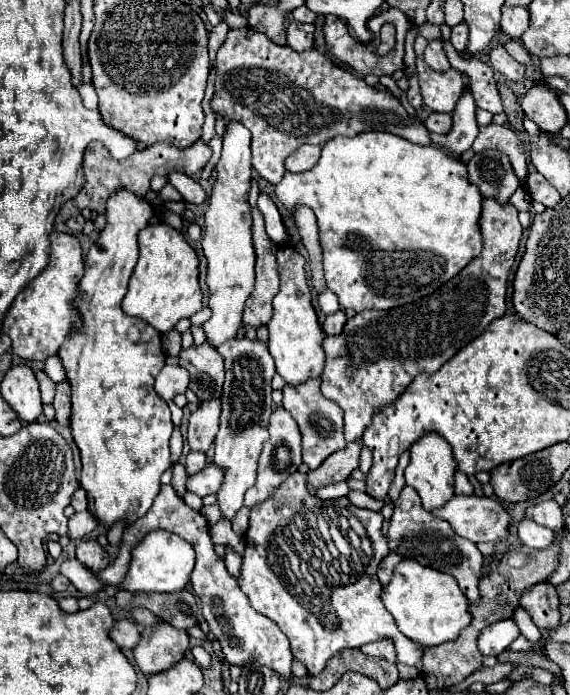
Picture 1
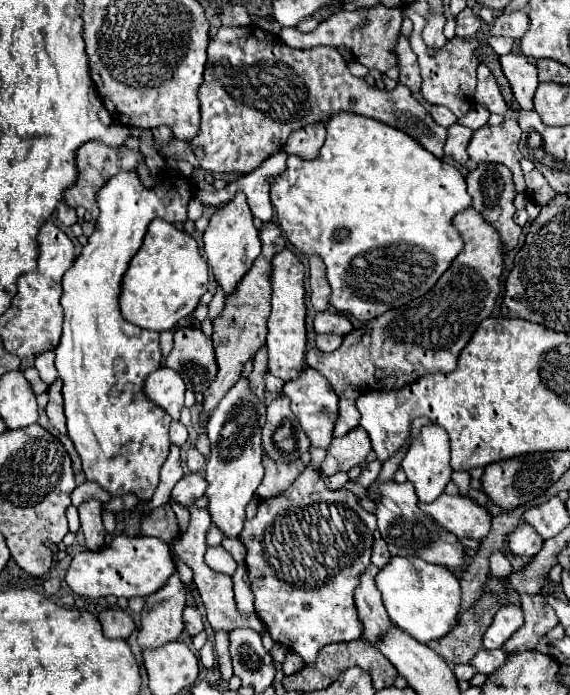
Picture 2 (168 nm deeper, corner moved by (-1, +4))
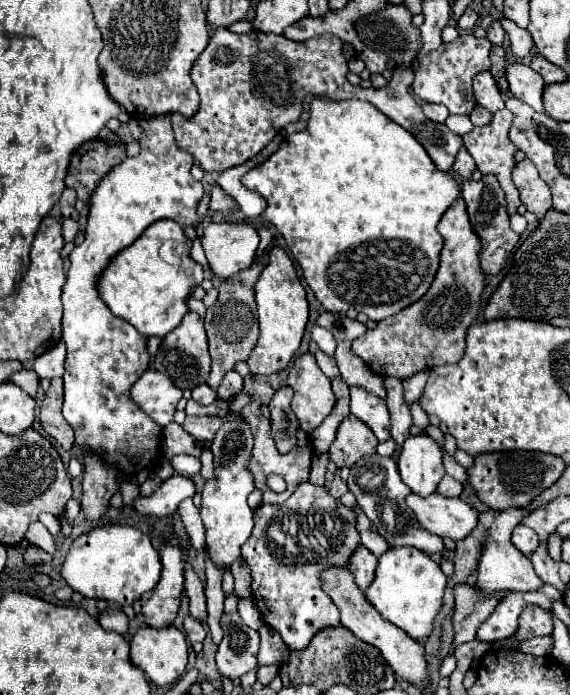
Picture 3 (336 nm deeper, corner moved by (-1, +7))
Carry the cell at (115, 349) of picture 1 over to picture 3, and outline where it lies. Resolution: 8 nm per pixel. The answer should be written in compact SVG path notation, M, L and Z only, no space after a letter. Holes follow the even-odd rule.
M154 116L148 120L140 120L144 134L140 138L140 154L136 158L126 158L102 182L98 190L94 190L88 224L86 224L86 238L78 244L70 254L70 268L66 274L66 284L62 288L62 304L64 304L64 318L62 318L62 340L66 342L66 362L63 375L64 402L62 414L66 422L74 428L78 448L90 448L94 454L100 454L106 464L122 470L124 474L134 474L140 470L150 470L156 466L160 458L160 440L162 440L162 426L158 426L150 416L146 416L130 398L132 384L148 370L150 354L148 354L148 338L142 336L128 320L116 318L110 308L104 304L98 292L98 282L106 266L112 258L128 248L152 222L170 218L176 220L182 228L196 226L202 222L198 216L198 202L204 194L202 184L190 174L192 158L190 154L176 150L174 132L170 126L170 116Z

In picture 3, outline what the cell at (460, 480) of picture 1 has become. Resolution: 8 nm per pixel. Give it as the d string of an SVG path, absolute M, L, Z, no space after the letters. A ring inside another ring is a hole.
M444 476L442 480L440 480L440 486L438 486L438 492L442 494L442 496L450 496L450 498L454 498L454 496L460 496L462 494L462 484L460 482L456 482L454 478L450 478L450 476Z

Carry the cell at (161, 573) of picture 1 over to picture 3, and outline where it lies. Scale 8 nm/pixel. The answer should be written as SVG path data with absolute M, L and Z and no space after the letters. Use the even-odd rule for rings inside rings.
M112 524L96 526L74 540L62 566L62 578L84 598L104 598L126 606L158 584L160 570L160 552L152 546L150 536L132 526Z

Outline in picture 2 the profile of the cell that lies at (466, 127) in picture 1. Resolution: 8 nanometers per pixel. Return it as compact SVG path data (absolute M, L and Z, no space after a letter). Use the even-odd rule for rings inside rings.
M454 123L452 127L448 127L448 139L446 139L446 147L444 147L446 161L450 161L454 165L464 165L468 161L466 147L468 147L470 137L472 137L472 131L464 125Z

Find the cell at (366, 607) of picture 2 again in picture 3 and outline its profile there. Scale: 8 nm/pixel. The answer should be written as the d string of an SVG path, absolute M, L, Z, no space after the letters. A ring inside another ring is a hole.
M360 546L356 550L356 554L352 554L350 558L350 572L354 574L356 586L366 592L370 588L370 584L374 582L374 570L376 570L378 558L374 554L370 554L370 550L366 550L364 546Z

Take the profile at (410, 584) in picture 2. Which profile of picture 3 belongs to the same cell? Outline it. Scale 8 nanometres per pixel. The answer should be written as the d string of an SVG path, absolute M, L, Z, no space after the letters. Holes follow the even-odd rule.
M412 546L390 548L378 562L374 582L370 590L366 590L366 598L384 620L396 624L414 640L422 640L432 634L434 618L442 608L446 580L448 578L440 570L440 564L432 556L414 550Z

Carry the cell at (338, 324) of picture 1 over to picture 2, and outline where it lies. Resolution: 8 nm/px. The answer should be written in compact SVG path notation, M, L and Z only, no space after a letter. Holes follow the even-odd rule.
M318 335L316 337L316 347L322 349L324 353L332 353L342 345L342 335Z

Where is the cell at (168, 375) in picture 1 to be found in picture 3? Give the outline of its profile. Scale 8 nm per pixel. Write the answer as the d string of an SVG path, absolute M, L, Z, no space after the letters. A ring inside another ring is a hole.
M146 370L130 390L134 402L160 426L168 426L176 414L176 406L182 400L182 390L160 374L158 370Z

